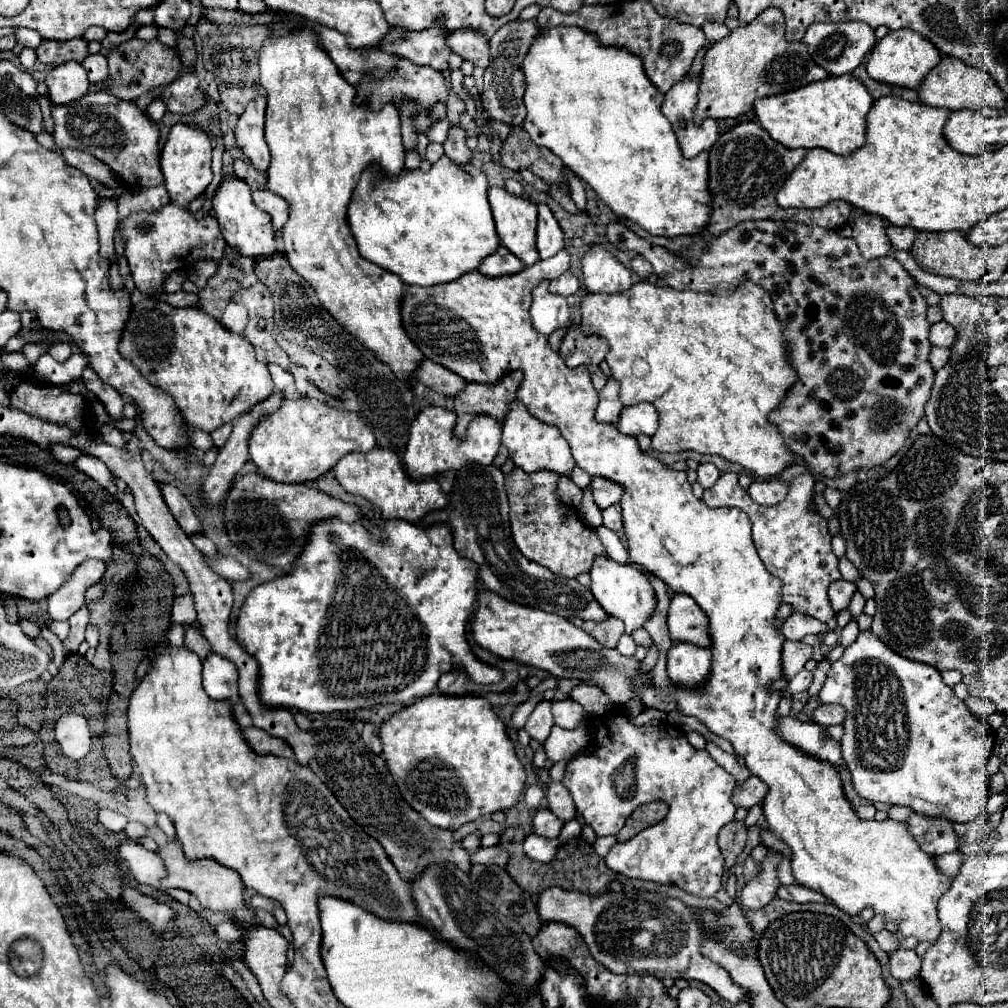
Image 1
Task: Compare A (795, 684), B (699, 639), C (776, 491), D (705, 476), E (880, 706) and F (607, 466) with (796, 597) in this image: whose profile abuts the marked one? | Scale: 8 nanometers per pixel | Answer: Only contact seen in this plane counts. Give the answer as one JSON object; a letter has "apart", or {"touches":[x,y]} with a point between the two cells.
{"A":"apart","B":"apart","C":{"touches":[765,504]},"D":{"touches":[714,483]},"E":"apart","F":{"touches":[753,542]}}

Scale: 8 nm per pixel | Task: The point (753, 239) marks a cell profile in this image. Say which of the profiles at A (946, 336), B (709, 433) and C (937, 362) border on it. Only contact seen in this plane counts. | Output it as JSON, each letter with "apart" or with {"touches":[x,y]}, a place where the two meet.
{"A":{"touches":[928,335]},"B":{"touches":[783,335]},"C":{"touches":[930,362]}}

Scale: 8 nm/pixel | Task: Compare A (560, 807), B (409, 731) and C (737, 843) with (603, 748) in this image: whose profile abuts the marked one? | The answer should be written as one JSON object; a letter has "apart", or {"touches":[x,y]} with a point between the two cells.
{"A":{"touches":[571,798]},"B":"apart","C":{"touches":[718,844]}}

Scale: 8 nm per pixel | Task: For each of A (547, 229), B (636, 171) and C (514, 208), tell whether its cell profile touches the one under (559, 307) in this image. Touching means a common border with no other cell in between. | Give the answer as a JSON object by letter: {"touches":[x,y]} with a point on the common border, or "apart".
{"A":"apart","B":"apart","C":"apart"}

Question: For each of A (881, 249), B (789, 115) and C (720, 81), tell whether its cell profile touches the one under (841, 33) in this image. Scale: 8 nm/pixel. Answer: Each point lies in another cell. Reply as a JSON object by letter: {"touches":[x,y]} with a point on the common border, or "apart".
{"A":"apart","B":{"touches":[840,75]},"C":{"touches":[814,59]}}

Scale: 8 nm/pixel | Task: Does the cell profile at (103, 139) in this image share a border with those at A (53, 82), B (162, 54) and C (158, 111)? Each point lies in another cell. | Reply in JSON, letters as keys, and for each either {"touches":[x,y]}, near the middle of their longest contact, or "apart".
{"A":{"touches":[72,101]},"B":{"touches":[118,97]},"C":{"touches":[149,117]}}

